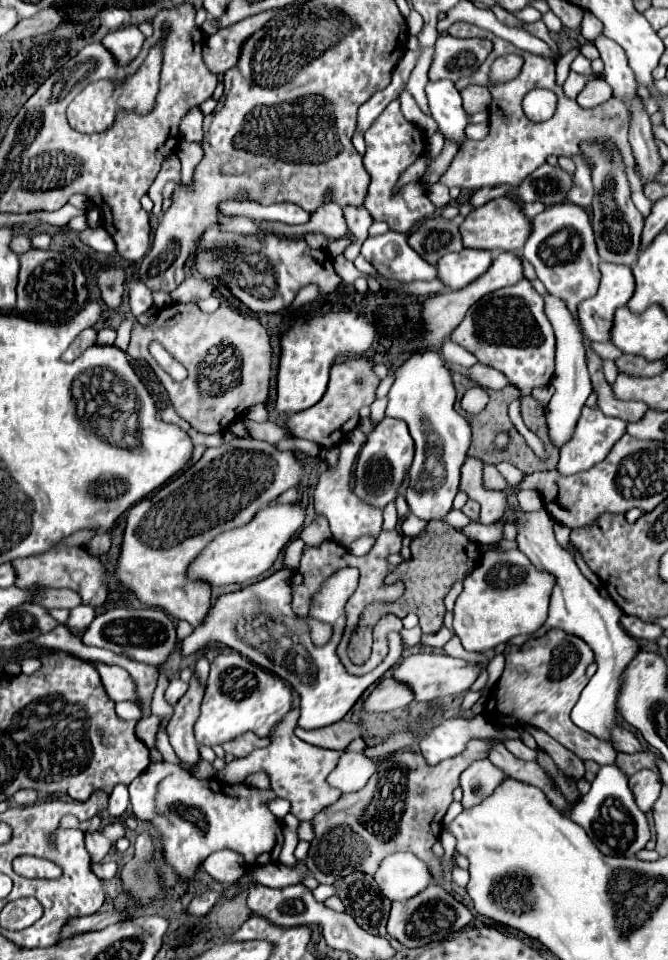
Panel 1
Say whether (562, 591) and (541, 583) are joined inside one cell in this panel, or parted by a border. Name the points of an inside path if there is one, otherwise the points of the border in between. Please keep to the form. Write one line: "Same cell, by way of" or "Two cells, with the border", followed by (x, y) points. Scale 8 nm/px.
Two cells, with the border (523, 635), (531, 635), (537, 632), (547, 621), (554, 577), (548, 575), (548, 572), (539, 572), (531, 564), (529, 558), (518, 549)

